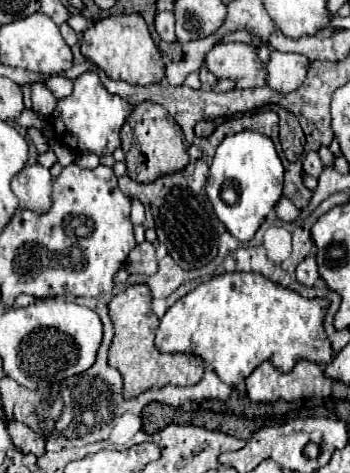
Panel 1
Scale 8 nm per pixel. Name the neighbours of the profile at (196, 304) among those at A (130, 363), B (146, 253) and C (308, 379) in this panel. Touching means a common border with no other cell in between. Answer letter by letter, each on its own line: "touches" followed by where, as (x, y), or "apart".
A: touches (174, 353)
B: apart
C: touches (284, 371)

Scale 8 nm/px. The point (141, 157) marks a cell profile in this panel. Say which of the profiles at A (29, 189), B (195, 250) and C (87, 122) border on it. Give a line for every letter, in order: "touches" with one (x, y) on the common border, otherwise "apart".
A: apart
B: touches (157, 177)
C: touches (122, 126)

